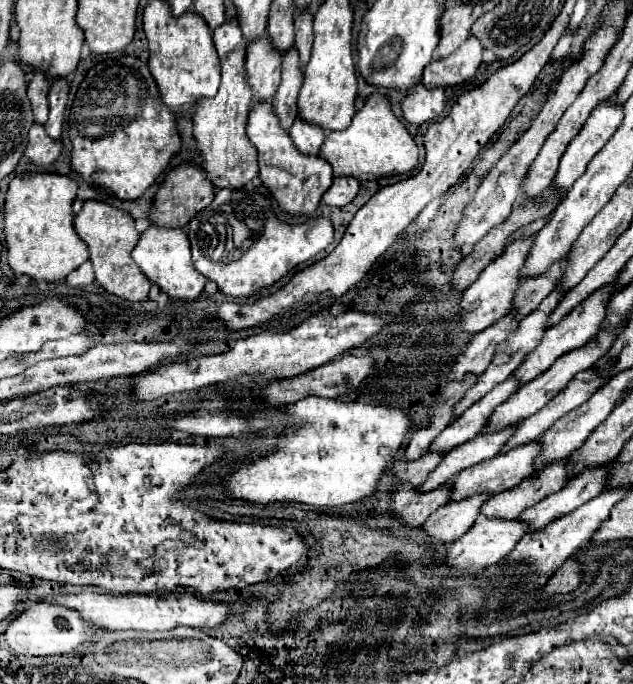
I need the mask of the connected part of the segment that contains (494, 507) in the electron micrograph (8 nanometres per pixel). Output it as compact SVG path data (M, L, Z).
M564 460L542 470L538 478L526 478L518 486L514 486L514 490L508 490L506 494L496 494L494 498L486 500L486 504L482 504L480 508L480 514L484 514L486 518L516 520L526 508L558 492L562 486L566 486L566 462Z

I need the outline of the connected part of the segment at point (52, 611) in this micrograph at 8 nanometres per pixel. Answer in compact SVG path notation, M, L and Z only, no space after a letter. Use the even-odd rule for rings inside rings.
M32 604L28 608L22 608L14 620L4 630L6 644L22 656L56 656L56 654L68 654L72 650L78 650L84 646L84 640L92 636L96 630L94 626L86 626L74 610L66 610L64 606L46 606L46 604ZM54 630L56 638L50 638L48 632Z

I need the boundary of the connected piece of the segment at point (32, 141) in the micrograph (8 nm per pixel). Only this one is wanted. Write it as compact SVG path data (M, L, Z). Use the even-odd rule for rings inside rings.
M32 126L22 162L30 162L30 164L38 164L38 166L52 164L60 156L60 152L62 152L62 144L50 142L50 138L46 138L46 134L44 134L44 126Z

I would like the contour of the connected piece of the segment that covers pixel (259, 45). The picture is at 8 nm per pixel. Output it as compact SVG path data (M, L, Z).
M262 36L246 50L246 82L252 90L252 104L268 102L280 82L282 54L270 46L270 38Z

